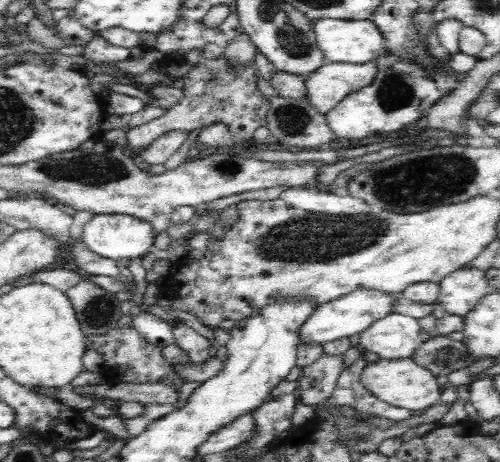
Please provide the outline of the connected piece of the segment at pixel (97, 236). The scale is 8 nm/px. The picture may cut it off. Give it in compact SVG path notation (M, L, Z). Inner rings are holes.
M94 215L86 225L82 227L82 237L78 240L88 251L96 255L118 261L122 258L136 259L146 255L150 247L154 245L154 232L148 223L128 215Z

